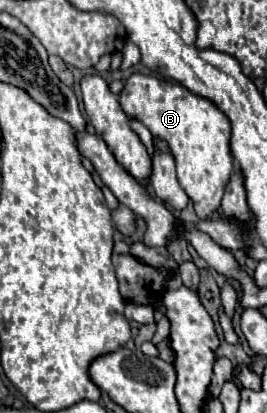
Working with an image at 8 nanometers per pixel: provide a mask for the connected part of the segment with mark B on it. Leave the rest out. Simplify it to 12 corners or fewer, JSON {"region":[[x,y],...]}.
{"region":[[146,74],[118,102],[168,144],[198,218],[234,170],[228,118],[182,84]]}

